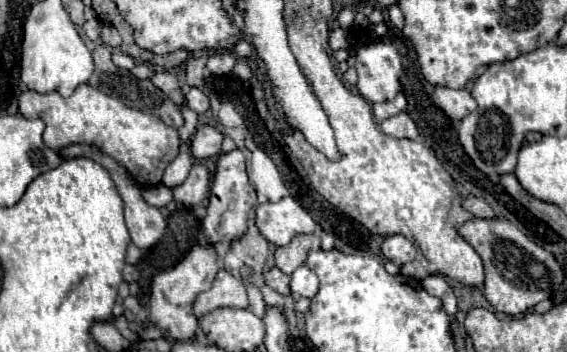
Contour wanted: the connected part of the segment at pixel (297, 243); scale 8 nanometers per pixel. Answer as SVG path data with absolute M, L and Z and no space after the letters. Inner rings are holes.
M316 235L294 237L294 241L290 241L290 245L276 247L276 253L274 253L276 267L282 269L286 275L290 275L296 267L304 265L310 249L320 249L320 239Z

